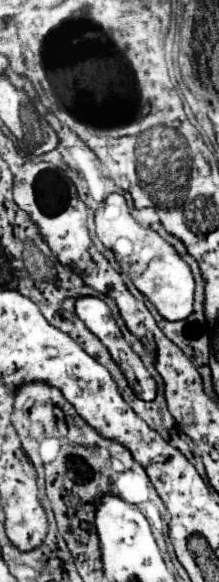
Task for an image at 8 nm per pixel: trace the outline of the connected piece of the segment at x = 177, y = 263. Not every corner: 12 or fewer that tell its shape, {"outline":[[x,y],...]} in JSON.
{"outline":[[121,194],[95,212],[97,236],[169,322],[191,316],[195,278]]}

